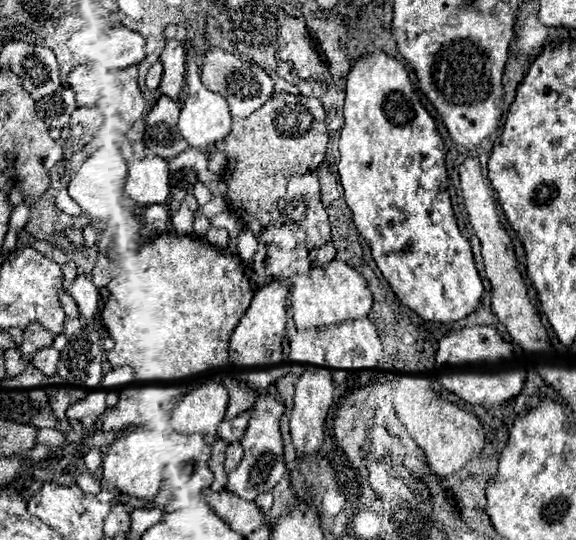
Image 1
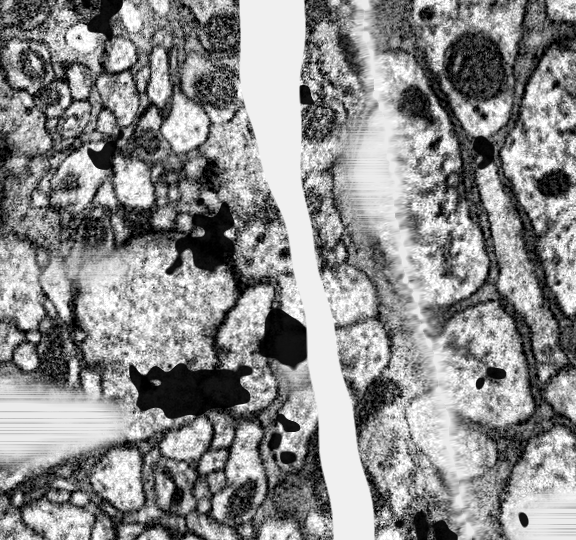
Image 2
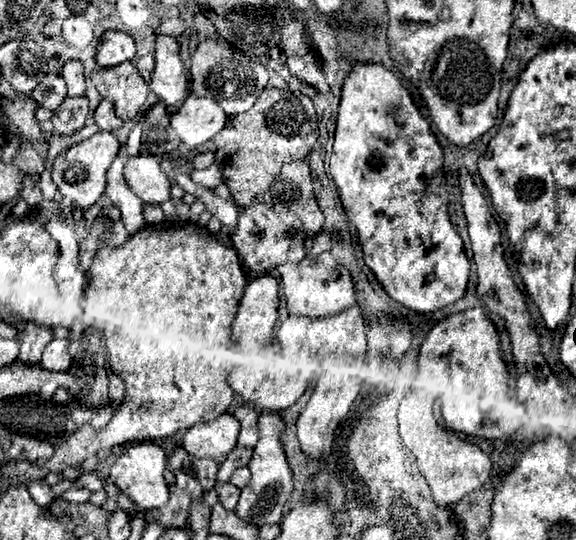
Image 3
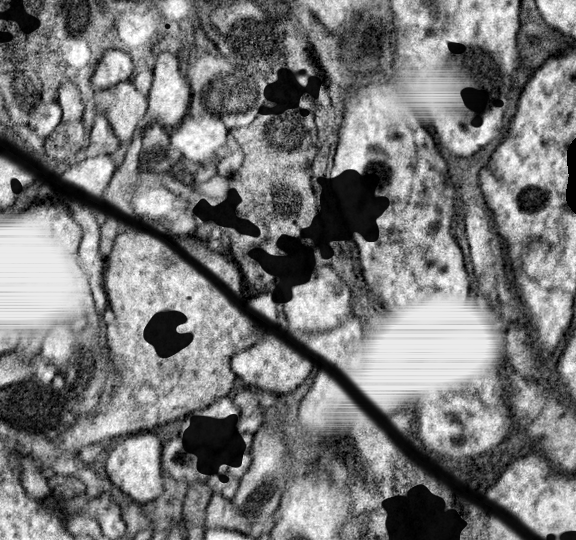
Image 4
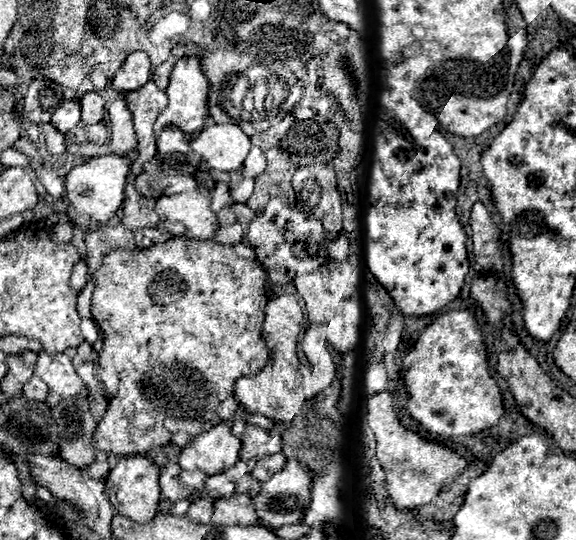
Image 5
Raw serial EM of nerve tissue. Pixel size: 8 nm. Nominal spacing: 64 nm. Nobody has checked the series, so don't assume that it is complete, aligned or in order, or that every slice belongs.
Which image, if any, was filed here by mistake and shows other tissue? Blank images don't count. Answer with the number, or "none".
none

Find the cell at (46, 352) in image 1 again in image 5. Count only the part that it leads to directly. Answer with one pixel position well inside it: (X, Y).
(56, 369)

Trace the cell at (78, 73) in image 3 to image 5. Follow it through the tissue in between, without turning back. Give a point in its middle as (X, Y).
(93, 104)

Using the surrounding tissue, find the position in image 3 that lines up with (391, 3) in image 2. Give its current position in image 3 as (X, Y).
(363, 9)

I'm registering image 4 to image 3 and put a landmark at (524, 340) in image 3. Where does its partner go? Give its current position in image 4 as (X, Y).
(525, 353)

